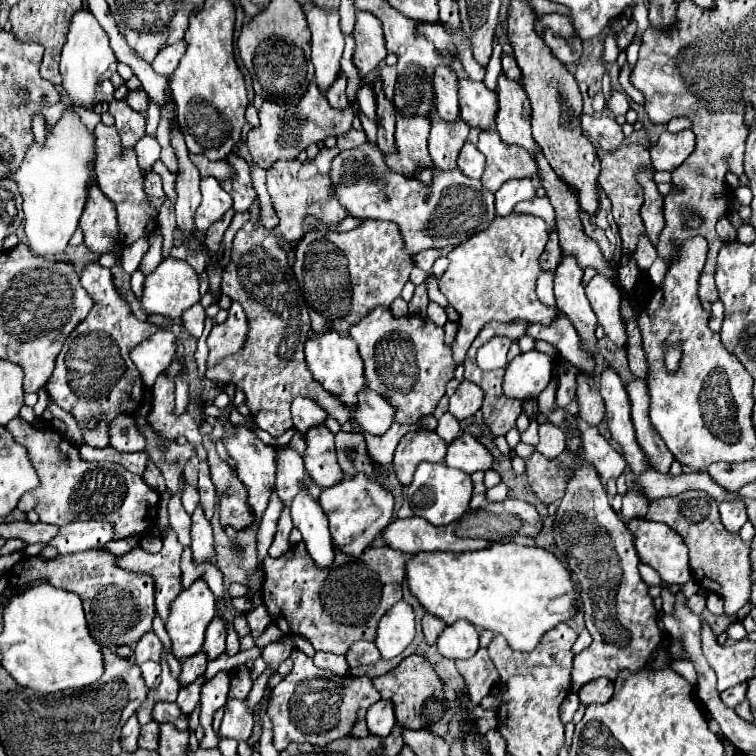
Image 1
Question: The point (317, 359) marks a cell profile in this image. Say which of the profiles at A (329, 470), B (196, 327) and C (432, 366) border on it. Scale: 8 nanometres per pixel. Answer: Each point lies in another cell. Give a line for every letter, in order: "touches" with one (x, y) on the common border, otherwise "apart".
A: apart
B: apart
C: touches (360, 357)

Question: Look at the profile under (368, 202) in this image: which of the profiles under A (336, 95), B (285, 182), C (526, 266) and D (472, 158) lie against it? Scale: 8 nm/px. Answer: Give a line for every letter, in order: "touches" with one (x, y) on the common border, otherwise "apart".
A: apart
B: touches (333, 181)
C: touches (475, 234)
D: touches (467, 176)

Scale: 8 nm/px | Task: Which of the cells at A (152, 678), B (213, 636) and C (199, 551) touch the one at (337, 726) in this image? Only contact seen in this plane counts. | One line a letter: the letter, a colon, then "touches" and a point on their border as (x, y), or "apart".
A: apart
B: apart
C: apart

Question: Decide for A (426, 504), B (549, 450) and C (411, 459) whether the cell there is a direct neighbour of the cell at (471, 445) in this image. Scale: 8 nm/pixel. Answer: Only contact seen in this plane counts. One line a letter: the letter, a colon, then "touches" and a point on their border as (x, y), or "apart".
A: touches (456, 468)
B: apart
C: touches (445, 453)

